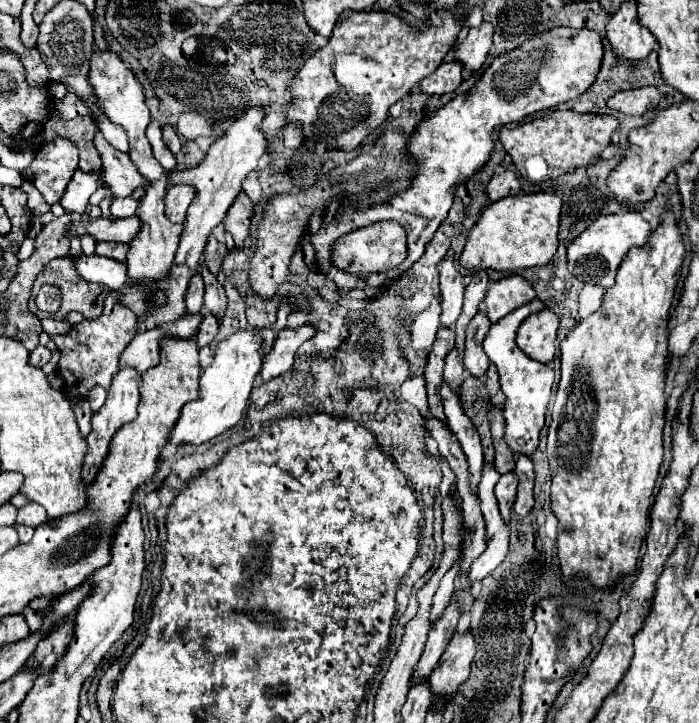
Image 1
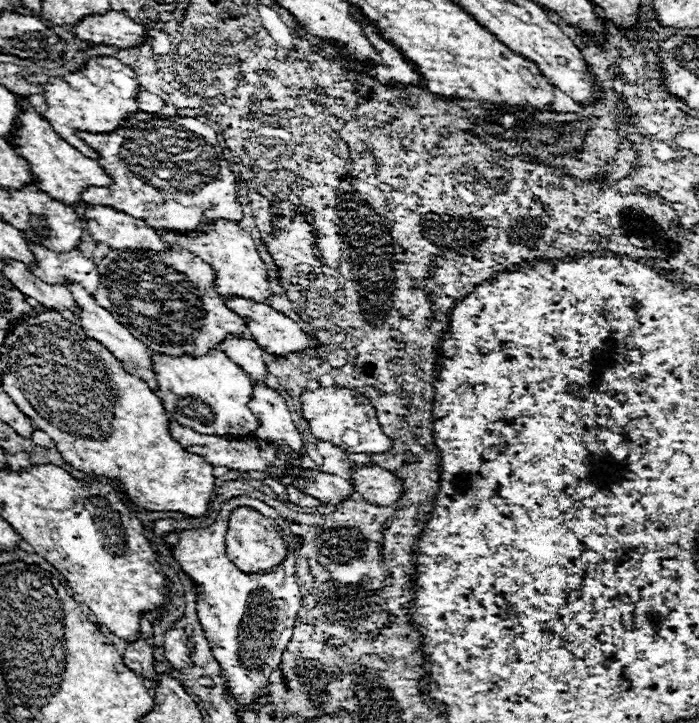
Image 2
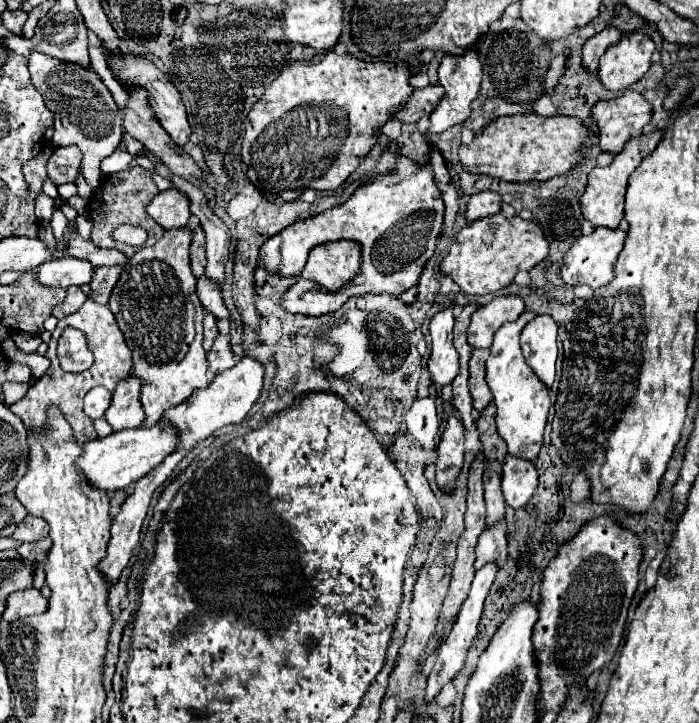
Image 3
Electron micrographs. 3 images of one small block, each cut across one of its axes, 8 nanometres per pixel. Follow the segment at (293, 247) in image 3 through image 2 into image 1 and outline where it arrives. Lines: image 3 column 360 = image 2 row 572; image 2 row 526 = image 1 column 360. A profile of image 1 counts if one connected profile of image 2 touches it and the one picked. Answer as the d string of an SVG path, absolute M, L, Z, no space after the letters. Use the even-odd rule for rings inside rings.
M552 28L524 42L520 48L494 58L494 62L486 68L486 72L470 92L460 94L446 106L438 108L430 118L422 120L416 132L408 138L406 152L414 162L418 162L418 172L414 174L412 184L406 192L392 196L392 200L384 204L374 204L362 210L356 210L354 204L346 204L310 238L316 250L316 268L330 280L334 280L338 290L344 294L354 288L380 288L402 276L424 254L426 244L444 222L452 206L452 188L458 184L458 180L466 180L488 162L494 150L492 130L508 122L518 122L536 110L546 110L578 98L596 80L602 64L602 54L604 48L598 32L588 28ZM498 88L504 88L504 92L500 92ZM378 220L394 220L404 226L408 234L408 258L394 270L364 278L332 268L328 260L332 254L332 242L342 234L356 230L358 226L368 226Z

